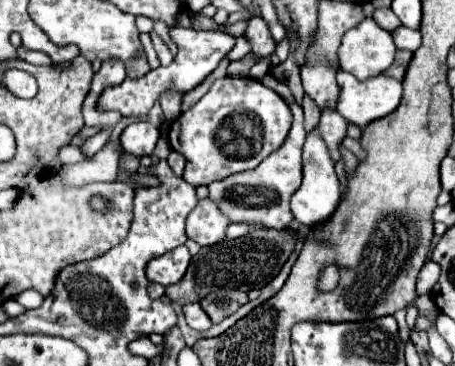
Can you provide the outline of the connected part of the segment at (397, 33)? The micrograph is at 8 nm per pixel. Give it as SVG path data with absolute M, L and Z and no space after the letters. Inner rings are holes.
M400 25L398 29L392 31L394 43L398 49L408 49L408 51L416 51L420 45L420 31L418 29L410 29Z

